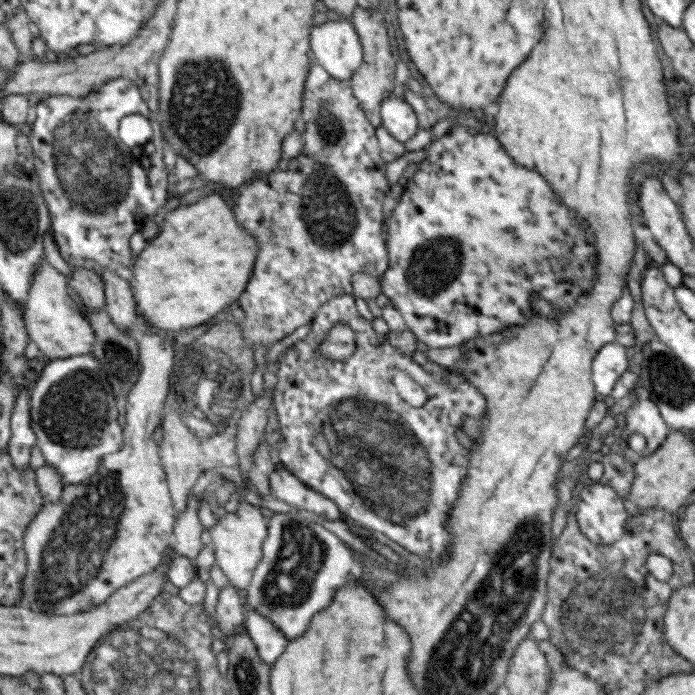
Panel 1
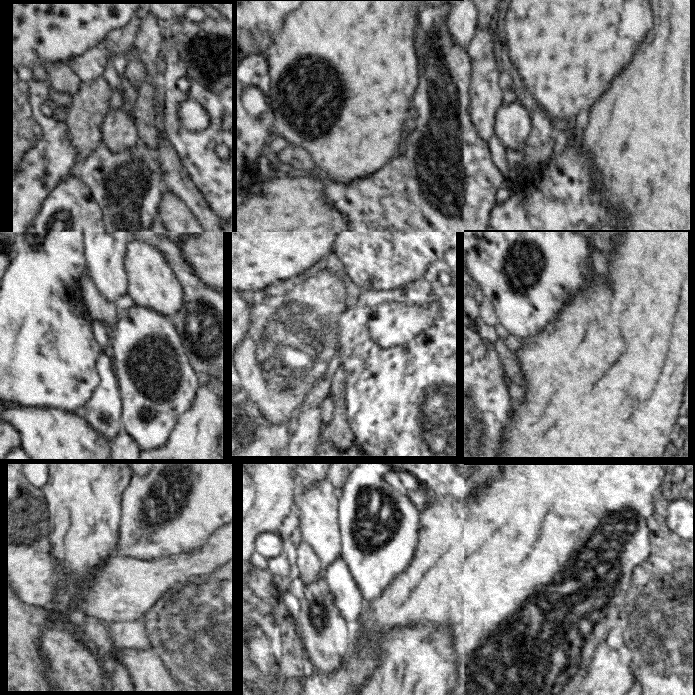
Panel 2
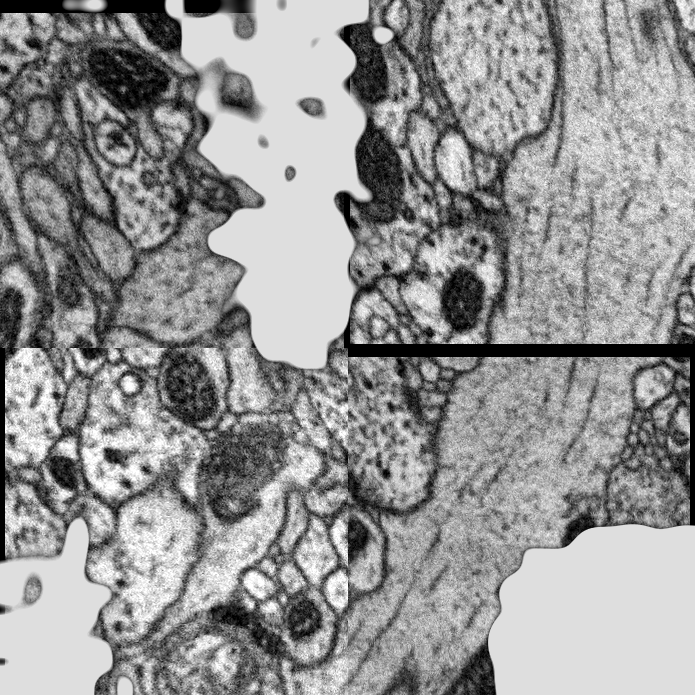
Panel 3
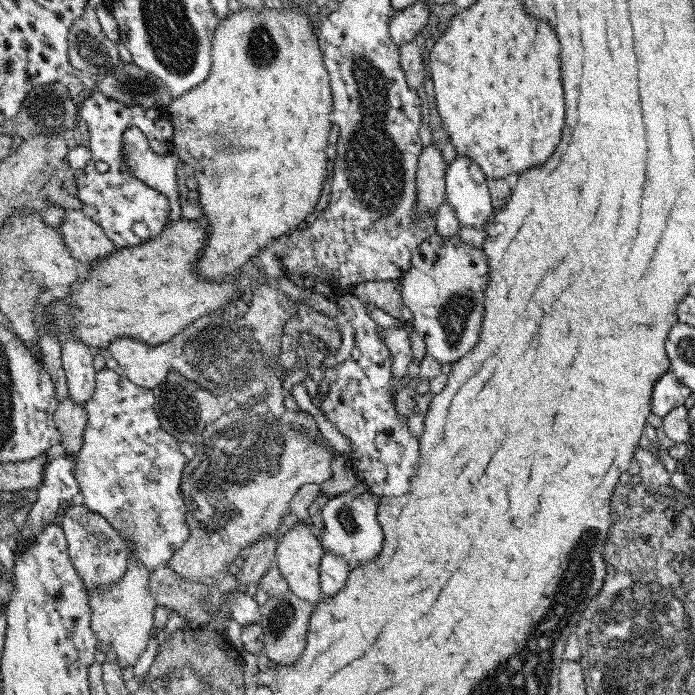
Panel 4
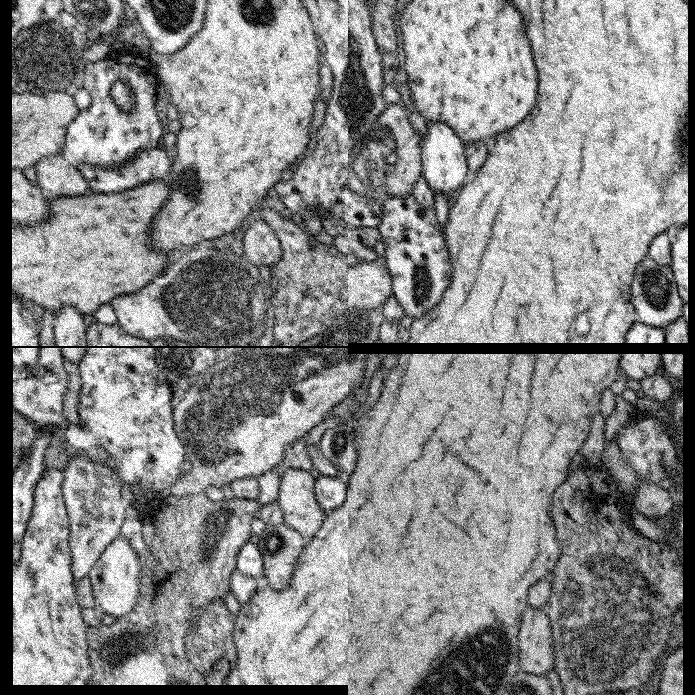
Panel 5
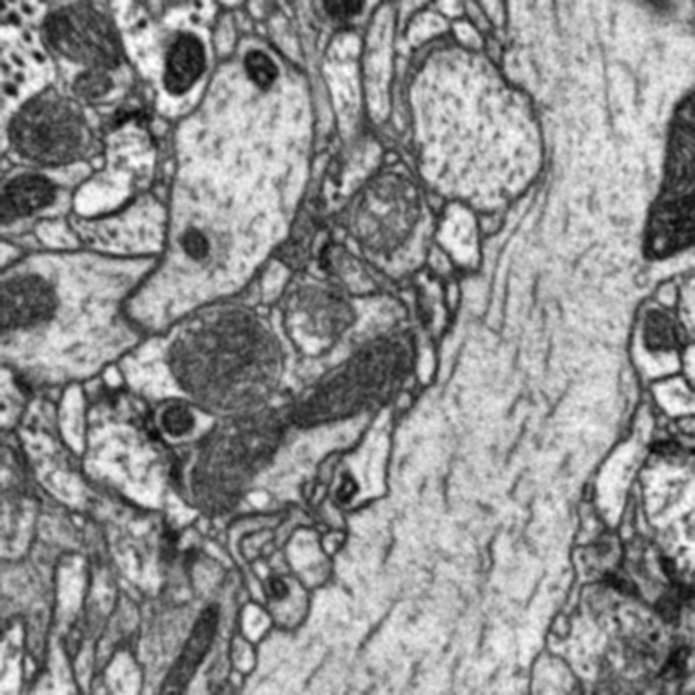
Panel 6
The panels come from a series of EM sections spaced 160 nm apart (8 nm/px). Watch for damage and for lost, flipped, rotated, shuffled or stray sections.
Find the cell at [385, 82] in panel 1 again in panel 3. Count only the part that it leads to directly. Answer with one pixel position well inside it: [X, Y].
[421, 134]

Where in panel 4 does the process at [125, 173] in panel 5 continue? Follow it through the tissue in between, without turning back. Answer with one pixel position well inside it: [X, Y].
[161, 172]

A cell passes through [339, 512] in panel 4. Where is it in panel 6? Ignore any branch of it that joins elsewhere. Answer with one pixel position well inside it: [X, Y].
[361, 475]

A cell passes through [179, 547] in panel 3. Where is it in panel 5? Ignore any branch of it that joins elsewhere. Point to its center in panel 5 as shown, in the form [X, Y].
[117, 577]

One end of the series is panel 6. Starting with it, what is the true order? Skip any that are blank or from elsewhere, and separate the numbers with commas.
6, 5, 4, 3, 2, 1

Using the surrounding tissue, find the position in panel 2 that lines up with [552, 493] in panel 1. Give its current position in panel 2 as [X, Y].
[637, 497]

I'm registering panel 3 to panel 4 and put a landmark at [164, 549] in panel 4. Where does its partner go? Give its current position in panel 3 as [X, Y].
[180, 546]

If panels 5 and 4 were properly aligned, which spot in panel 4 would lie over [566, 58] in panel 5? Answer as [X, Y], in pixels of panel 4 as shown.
[590, 112]

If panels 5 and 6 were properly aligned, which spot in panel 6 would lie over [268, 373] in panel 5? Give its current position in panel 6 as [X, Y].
[264, 426]

